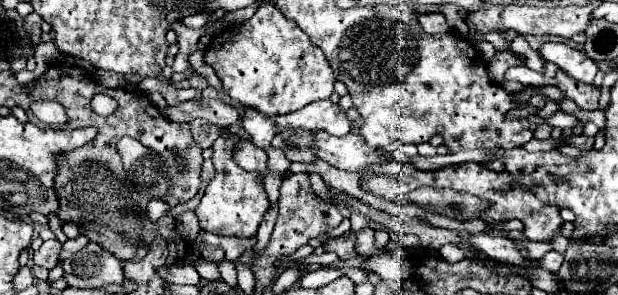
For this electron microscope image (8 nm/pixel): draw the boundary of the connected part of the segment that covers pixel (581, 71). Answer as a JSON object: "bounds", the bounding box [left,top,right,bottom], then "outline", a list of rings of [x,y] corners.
{"bounds":[539,41,599,83],"outline":[[[547,41],[539,47],[539,55],[543,61],[555,63],[561,71],[565,71],[569,77],[581,81],[581,83],[593,83],[595,73],[599,71],[595,61],[591,61],[585,53],[567,47],[565,43]]]}

